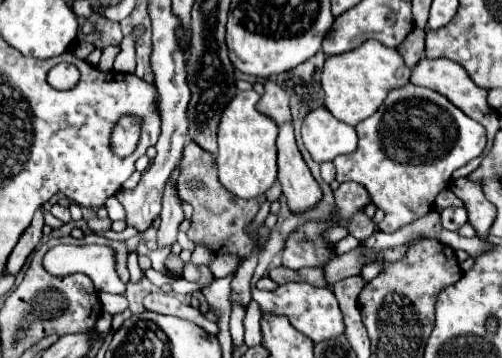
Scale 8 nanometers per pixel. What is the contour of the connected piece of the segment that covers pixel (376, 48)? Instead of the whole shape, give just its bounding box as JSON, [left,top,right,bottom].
[322,41,410,125]

